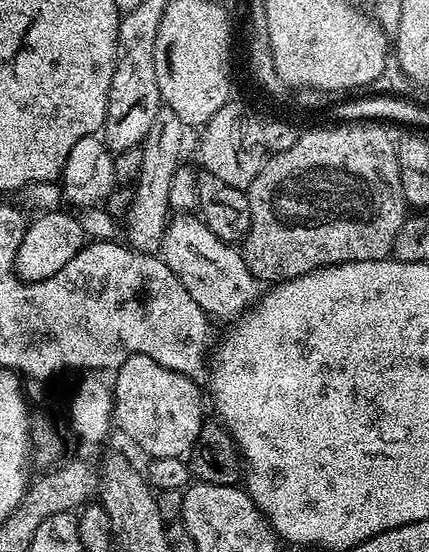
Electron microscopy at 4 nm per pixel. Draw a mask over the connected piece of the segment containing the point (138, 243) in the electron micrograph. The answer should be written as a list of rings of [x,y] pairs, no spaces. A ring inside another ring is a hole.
[[[160,107],[154,114],[150,134],[146,134],[142,145],[142,164],[139,176],[134,181],[134,202],[126,217],[127,247],[137,252],[159,253],[170,219],[170,186],[174,174],[182,165],[180,155],[184,152],[186,125],[174,110]],[[128,223],[128,226],[127,226]]]

